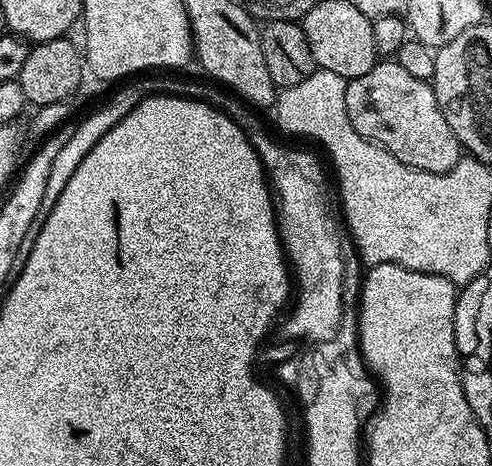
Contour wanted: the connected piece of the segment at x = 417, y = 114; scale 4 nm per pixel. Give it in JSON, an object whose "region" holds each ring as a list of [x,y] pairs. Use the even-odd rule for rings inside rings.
{"region":[[[394,60],[377,61],[370,72],[357,78],[348,79],[346,88],[346,116],[350,116],[350,124],[358,136],[368,142],[381,146],[390,156],[394,156],[402,164],[413,166],[415,170],[425,170],[431,174],[445,174],[458,164],[462,157],[460,141],[454,136],[450,124],[446,124],[446,116],[442,116],[442,108],[438,104],[436,94],[432,91],[431,81],[423,82],[418,76],[410,76],[402,64]]]}

